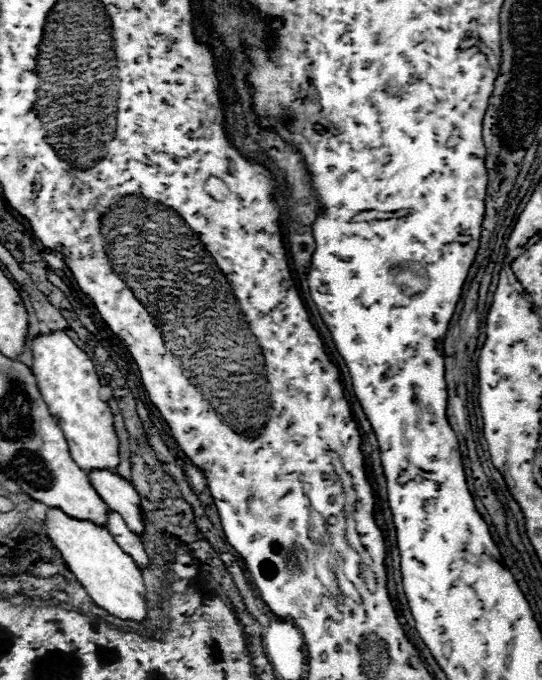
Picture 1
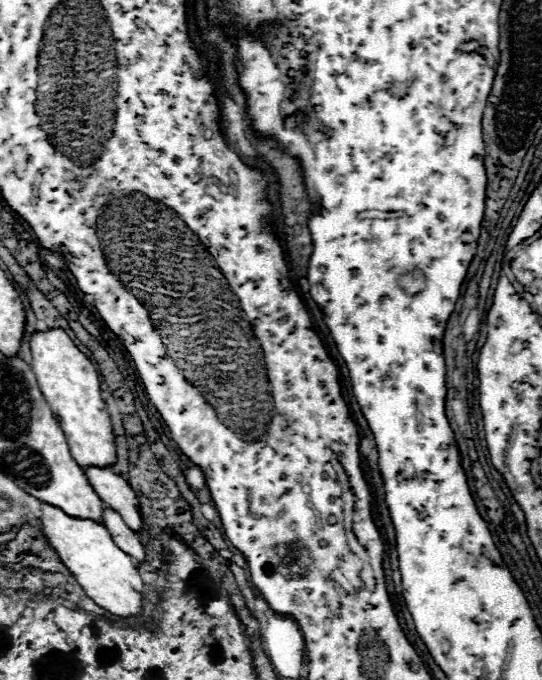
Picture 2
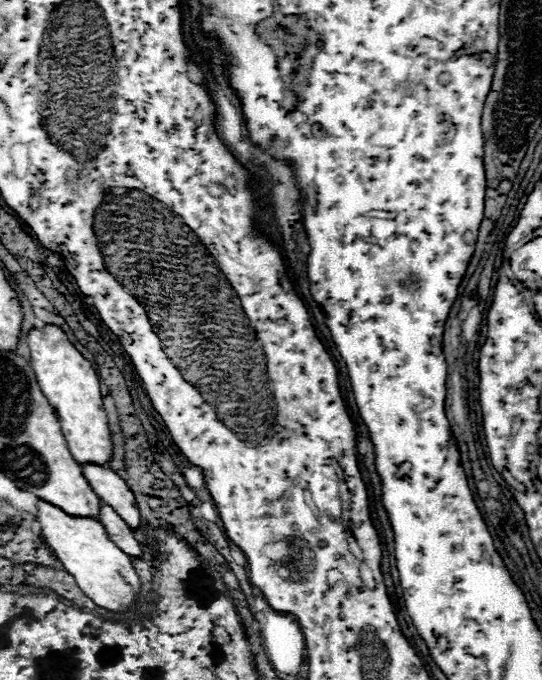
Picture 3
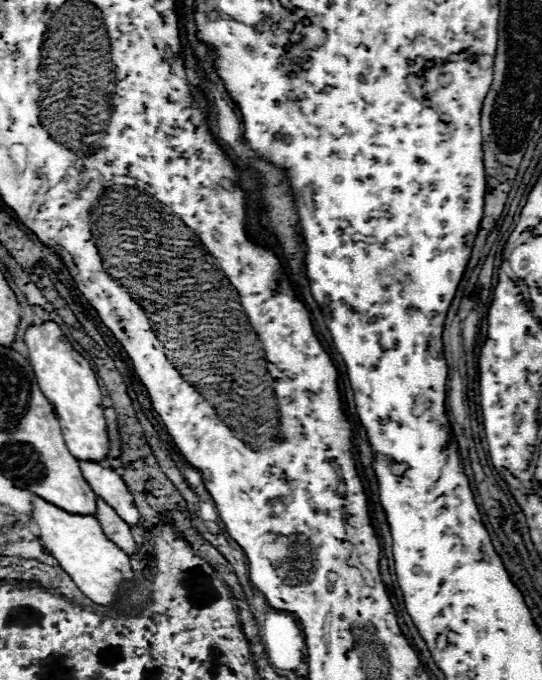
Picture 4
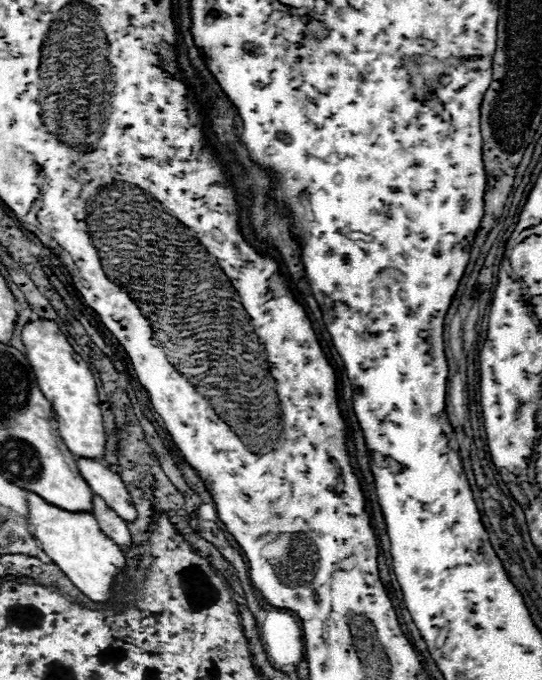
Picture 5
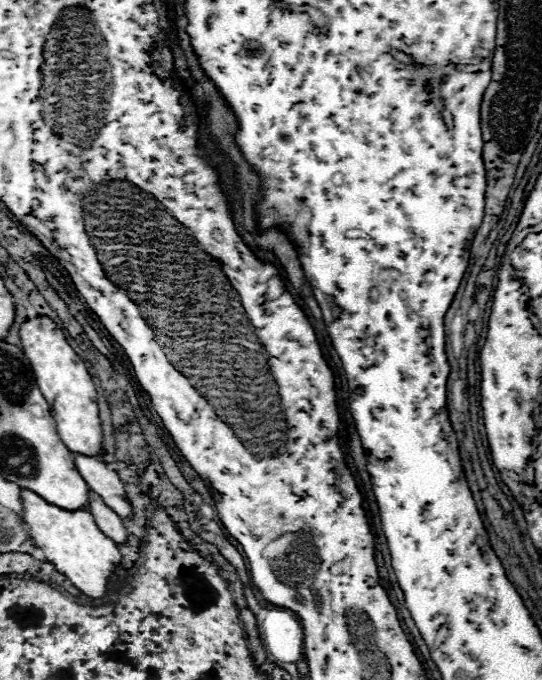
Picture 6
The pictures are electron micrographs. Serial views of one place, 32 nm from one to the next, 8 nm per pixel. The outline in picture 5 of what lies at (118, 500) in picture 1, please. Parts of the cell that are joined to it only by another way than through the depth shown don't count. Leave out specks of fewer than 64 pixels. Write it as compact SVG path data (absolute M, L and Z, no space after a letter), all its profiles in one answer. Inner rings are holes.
M78 458L78 470L82 478L88 482L94 494L98 494L122 520L134 522L138 512L132 504L132 498L122 482L122 478L112 472L110 468L104 468L98 460L88 460L88 458Z

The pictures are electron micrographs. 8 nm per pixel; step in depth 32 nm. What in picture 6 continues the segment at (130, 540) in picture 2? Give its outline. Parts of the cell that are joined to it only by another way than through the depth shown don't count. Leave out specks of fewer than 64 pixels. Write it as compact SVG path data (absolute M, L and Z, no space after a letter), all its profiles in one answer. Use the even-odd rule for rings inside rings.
M90 492L90 514L94 516L98 528L108 536L112 538L116 544L126 544L128 540L128 532L126 532L126 526L122 522L122 518L110 510L104 500L100 496L96 496L94 492Z

